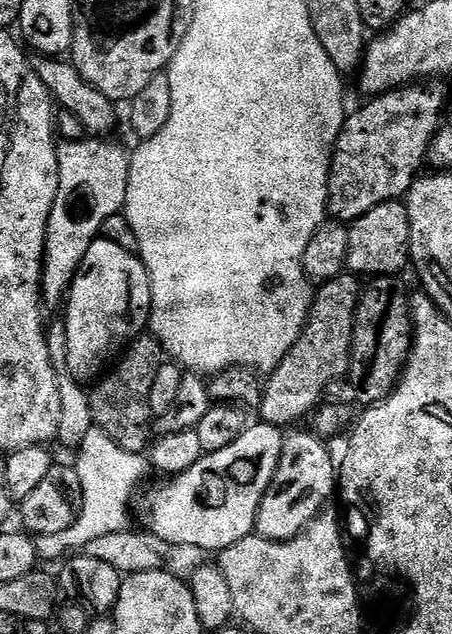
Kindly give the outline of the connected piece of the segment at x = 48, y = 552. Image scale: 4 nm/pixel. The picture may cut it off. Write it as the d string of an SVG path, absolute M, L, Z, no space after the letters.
M92 426L76 448L73 466L81 484L82 501L77 518L69 529L34 536L36 558L60 562L70 553L84 550L90 541L130 528L129 501L137 485L151 473L150 460L144 455L121 449L100 427Z

